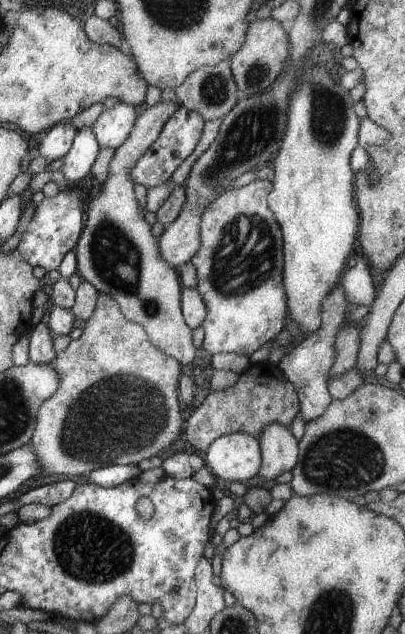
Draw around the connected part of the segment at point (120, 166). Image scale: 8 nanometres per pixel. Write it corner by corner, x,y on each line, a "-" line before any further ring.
160,101
137,116
127,140
113,151
107,178
88,204
87,218
74,248
79,278
89,281
99,294
109,295
128,321
144,328
155,348
172,356
187,370
197,357
192,330
182,317
177,270
160,257
158,238
149,231
150,225
143,218
144,211
133,195
134,182
130,179
136,160
153,144
177,106
175,102

